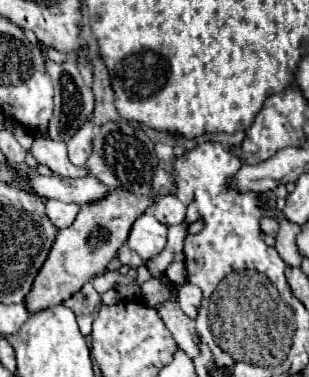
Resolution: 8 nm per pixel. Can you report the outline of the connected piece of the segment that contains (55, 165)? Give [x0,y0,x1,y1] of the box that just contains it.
[31,137,87,177]

